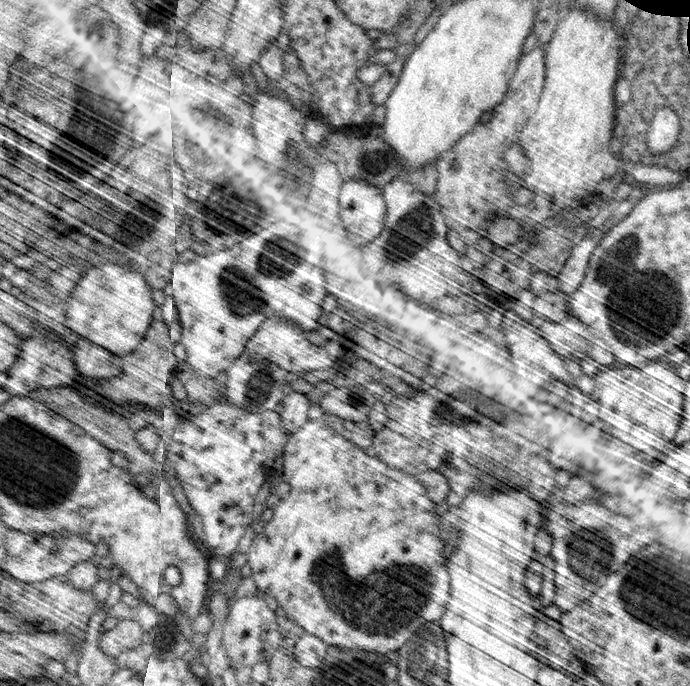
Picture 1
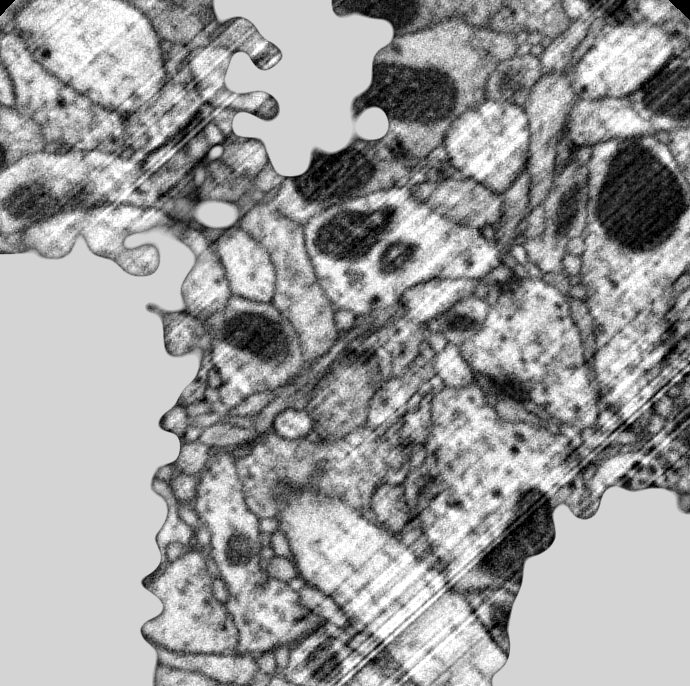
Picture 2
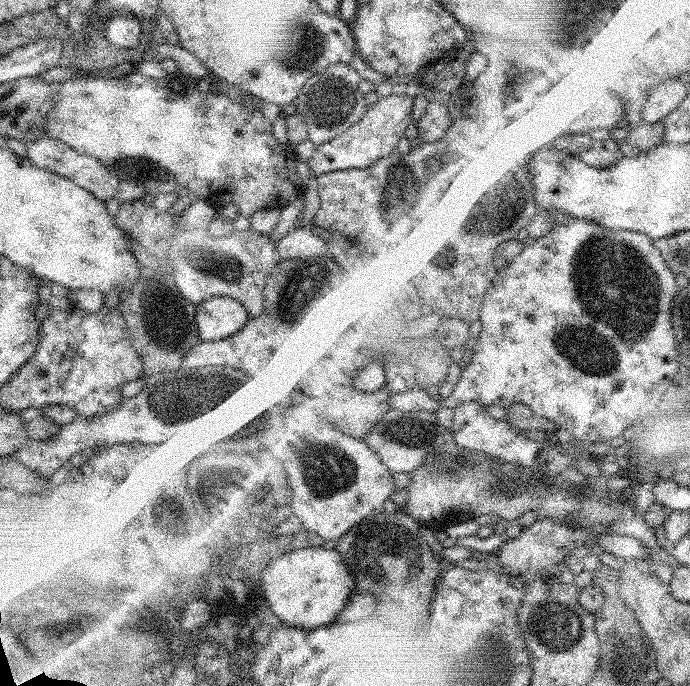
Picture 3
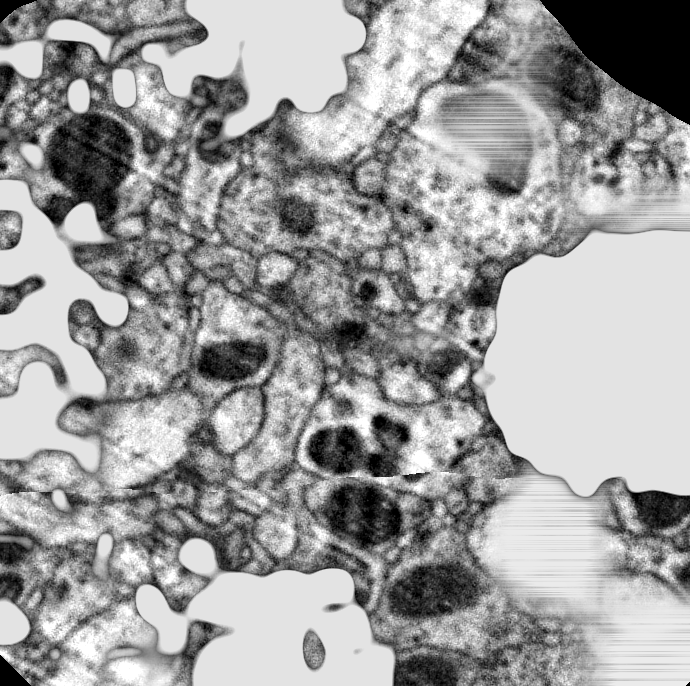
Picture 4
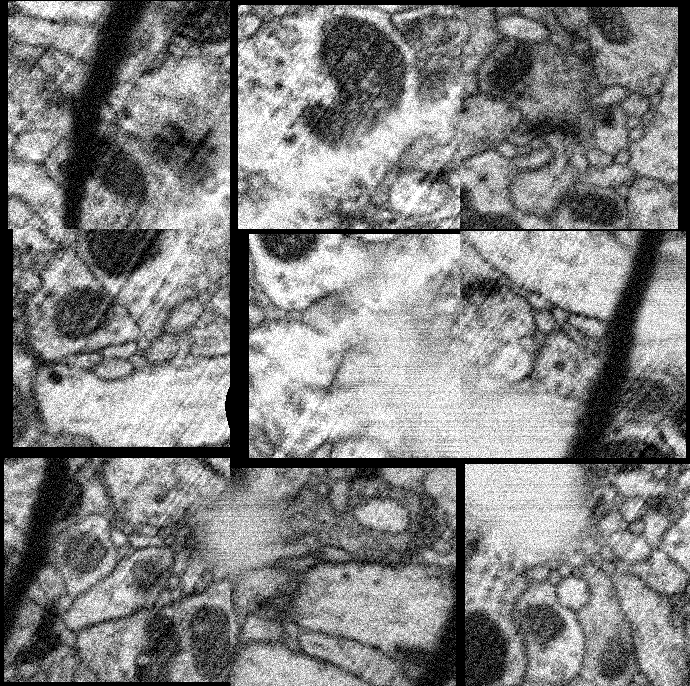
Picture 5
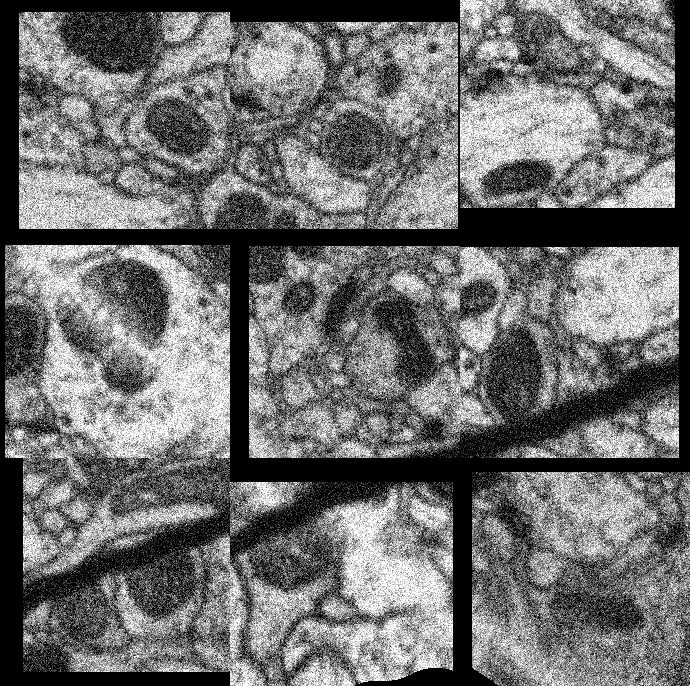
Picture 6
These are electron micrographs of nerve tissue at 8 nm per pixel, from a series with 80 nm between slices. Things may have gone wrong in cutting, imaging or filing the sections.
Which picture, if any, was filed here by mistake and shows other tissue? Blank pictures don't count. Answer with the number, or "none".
none

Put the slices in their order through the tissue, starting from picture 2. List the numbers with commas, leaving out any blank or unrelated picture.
2, 4, 1, 5, 3, 6

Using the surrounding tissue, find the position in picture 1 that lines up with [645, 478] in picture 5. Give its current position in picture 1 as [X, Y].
[195, 621]

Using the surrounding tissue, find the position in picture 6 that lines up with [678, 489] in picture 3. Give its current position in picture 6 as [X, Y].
[58, 485]

